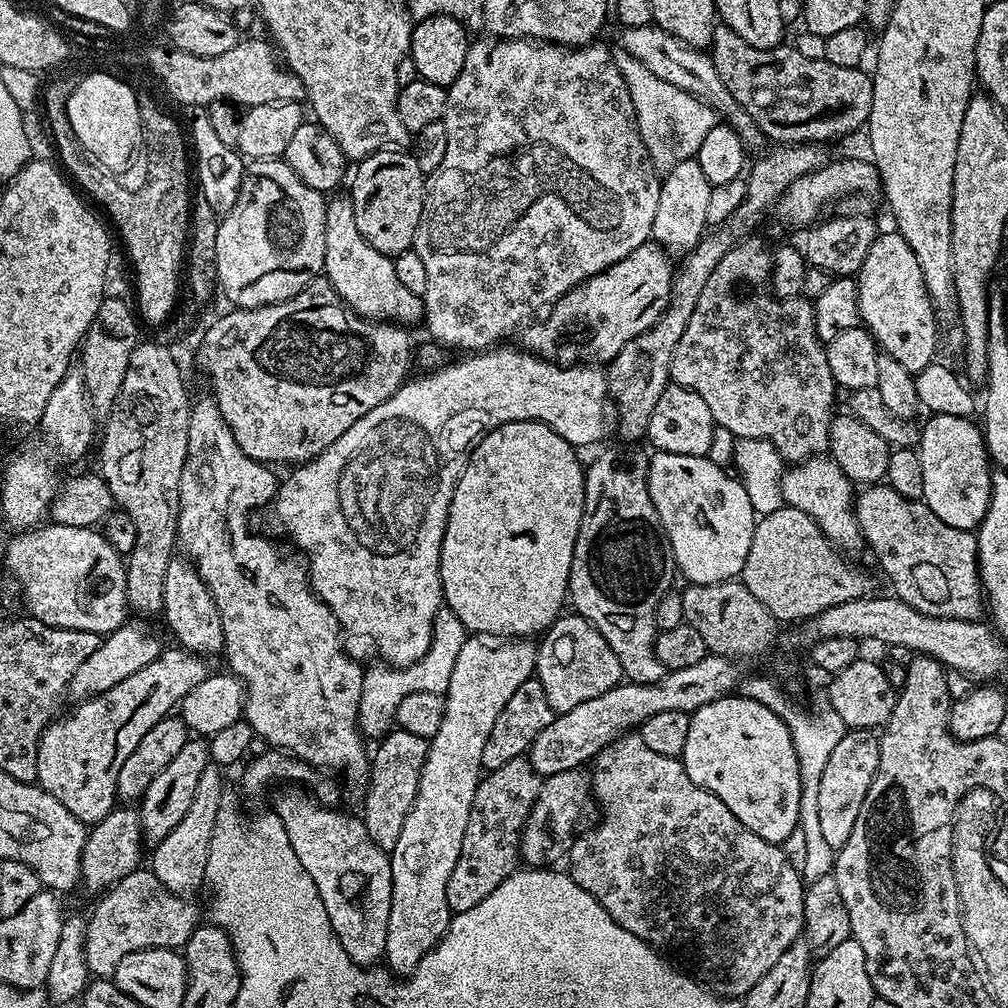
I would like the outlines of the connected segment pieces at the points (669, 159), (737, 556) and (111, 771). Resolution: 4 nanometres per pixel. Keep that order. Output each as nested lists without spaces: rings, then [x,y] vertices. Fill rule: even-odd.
[[[617,51],[614,59],[626,82],[626,90],[630,90],[630,102],[634,102],[636,125],[657,173],[669,172],[674,170],[674,166],[678,166],[678,162],[693,159],[696,151],[702,146],[702,138],[710,134],[712,127],[708,122],[718,120],[702,118],[696,112],[696,100],[693,96],[678,90],[678,86],[670,86],[670,82],[662,82],[658,74],[646,70],[646,66],[642,66],[642,62],[638,62],[629,52]]]
[[[669,452],[651,453],[648,460],[648,493],[654,502],[654,510],[658,510],[658,520],[665,536],[668,537],[668,545],[672,548],[672,556],[676,560],[676,567],[681,577],[685,576],[688,584],[717,584],[723,580],[737,579],[746,562],[746,554],[750,554],[750,538],[754,538],[754,526],[758,519],[754,506],[750,506],[750,494],[740,485],[739,479],[731,471],[723,472],[718,465],[708,456],[691,456],[690,454],[670,454]]]
[[[179,646],[165,647],[150,666],[142,666],[138,674],[130,674],[130,678],[122,678],[118,686],[110,686],[97,696],[89,696],[88,699],[79,701],[76,709],[65,720],[57,719],[49,723],[40,734],[38,746],[38,762],[36,763],[35,783],[42,790],[54,794],[66,810],[78,818],[85,826],[97,824],[99,820],[107,818],[108,813],[117,807],[116,787],[118,786],[118,770],[122,770],[126,758],[134,754],[134,746],[142,742],[142,737],[154,726],[173,711],[172,707],[179,705],[210,674],[209,661],[202,656],[195,656],[193,652],[185,652]]]

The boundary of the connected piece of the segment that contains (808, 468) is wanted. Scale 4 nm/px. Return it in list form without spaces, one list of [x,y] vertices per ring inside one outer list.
[[[827,455],[811,456],[803,463],[793,463],[784,473],[780,492],[784,495],[784,504],[809,516],[841,553],[849,554],[865,547],[860,523],[856,520],[854,485]]]

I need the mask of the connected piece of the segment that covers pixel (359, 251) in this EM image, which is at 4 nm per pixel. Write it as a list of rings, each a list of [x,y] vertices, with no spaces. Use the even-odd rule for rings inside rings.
[[[336,194],[327,201],[326,254],[323,275],[340,299],[366,320],[391,322],[401,326],[420,324],[424,318],[424,302],[418,294],[410,294],[398,279],[393,257],[382,254],[358,234],[358,222],[354,222],[354,206],[351,195]]]

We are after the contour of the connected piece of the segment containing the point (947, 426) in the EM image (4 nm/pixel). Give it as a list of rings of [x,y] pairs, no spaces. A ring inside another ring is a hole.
[[[951,412],[942,413],[940,415],[929,415],[929,420],[922,424],[922,431],[920,434],[920,442],[918,451],[922,458],[922,486],[924,487],[924,503],[927,504],[930,510],[934,510],[934,514],[938,514],[938,518],[942,518],[942,522],[946,522],[955,528],[967,528],[975,530],[979,528],[982,518],[986,514],[988,504],[990,503],[990,494],[992,493],[992,474],[993,469],[990,467],[990,457],[988,455],[987,447],[984,443],[984,434],[979,427],[972,425],[973,421],[966,417],[955,416]]]

